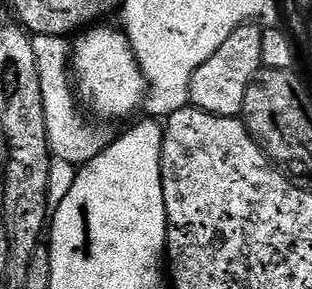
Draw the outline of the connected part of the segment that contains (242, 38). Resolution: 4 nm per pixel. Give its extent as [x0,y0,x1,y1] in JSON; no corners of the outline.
[190,22,265,117]

